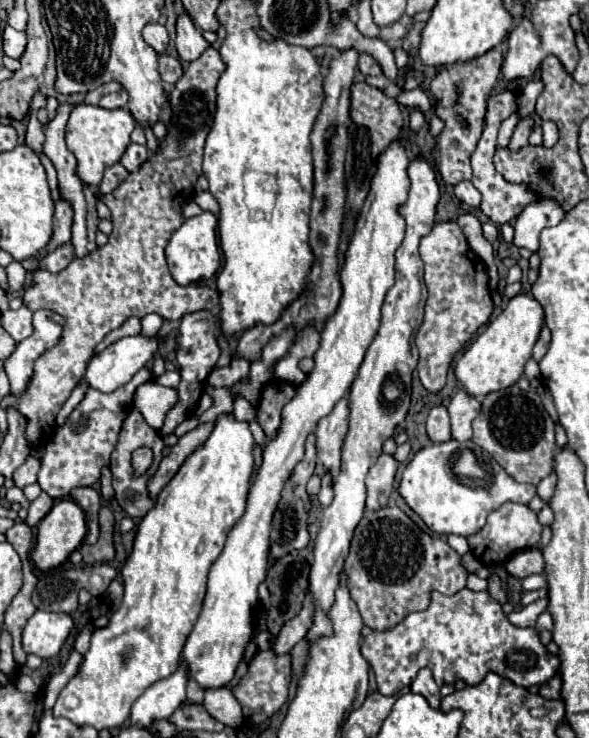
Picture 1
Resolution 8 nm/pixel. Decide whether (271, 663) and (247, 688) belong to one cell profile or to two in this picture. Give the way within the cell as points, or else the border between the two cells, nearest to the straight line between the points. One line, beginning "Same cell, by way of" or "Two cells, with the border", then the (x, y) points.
Same cell, by way of (261, 678)

